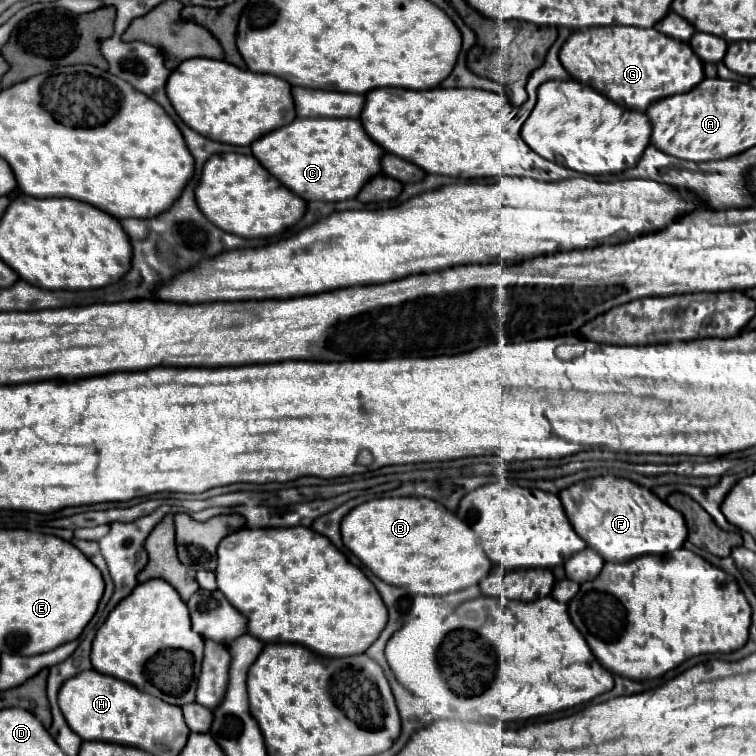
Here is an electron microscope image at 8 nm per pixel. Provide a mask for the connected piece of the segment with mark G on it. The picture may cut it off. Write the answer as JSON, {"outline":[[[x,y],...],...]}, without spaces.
{"outline":[[[589,27],[573,31],[559,51],[561,65],[575,81],[591,85],[617,105],[645,111],[651,103],[687,93],[703,81],[703,63],[683,41],[675,41],[655,29],[639,27]]]}

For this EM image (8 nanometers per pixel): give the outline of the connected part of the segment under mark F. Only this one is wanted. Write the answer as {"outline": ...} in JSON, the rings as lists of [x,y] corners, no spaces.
{"outline":[[[615,475],[585,479],[563,489],[559,499],[577,535],[587,547],[601,553],[605,561],[625,563],[639,555],[663,555],[681,549],[687,539],[687,525],[681,513],[661,501],[651,489],[629,479]]]}

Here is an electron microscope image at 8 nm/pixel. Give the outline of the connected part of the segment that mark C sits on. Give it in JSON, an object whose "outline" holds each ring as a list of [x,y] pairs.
{"outline":[[[295,119],[291,125],[283,125],[281,129],[275,129],[267,133],[265,137],[259,137],[259,141],[251,143],[253,157],[267,167],[267,171],[287,185],[295,195],[299,195],[305,201],[345,201],[359,193],[359,189],[369,181],[375,173],[379,173],[379,157],[383,155],[383,149],[363,133],[363,125],[359,125],[359,119]]]}

